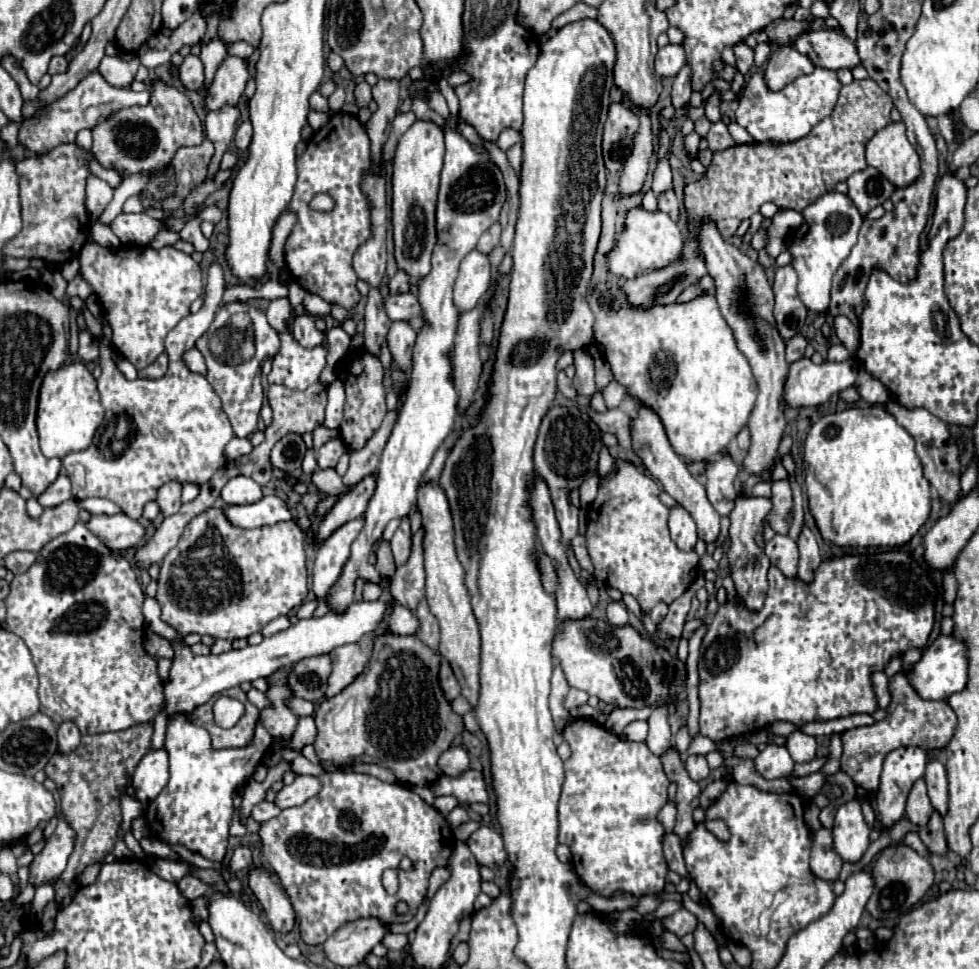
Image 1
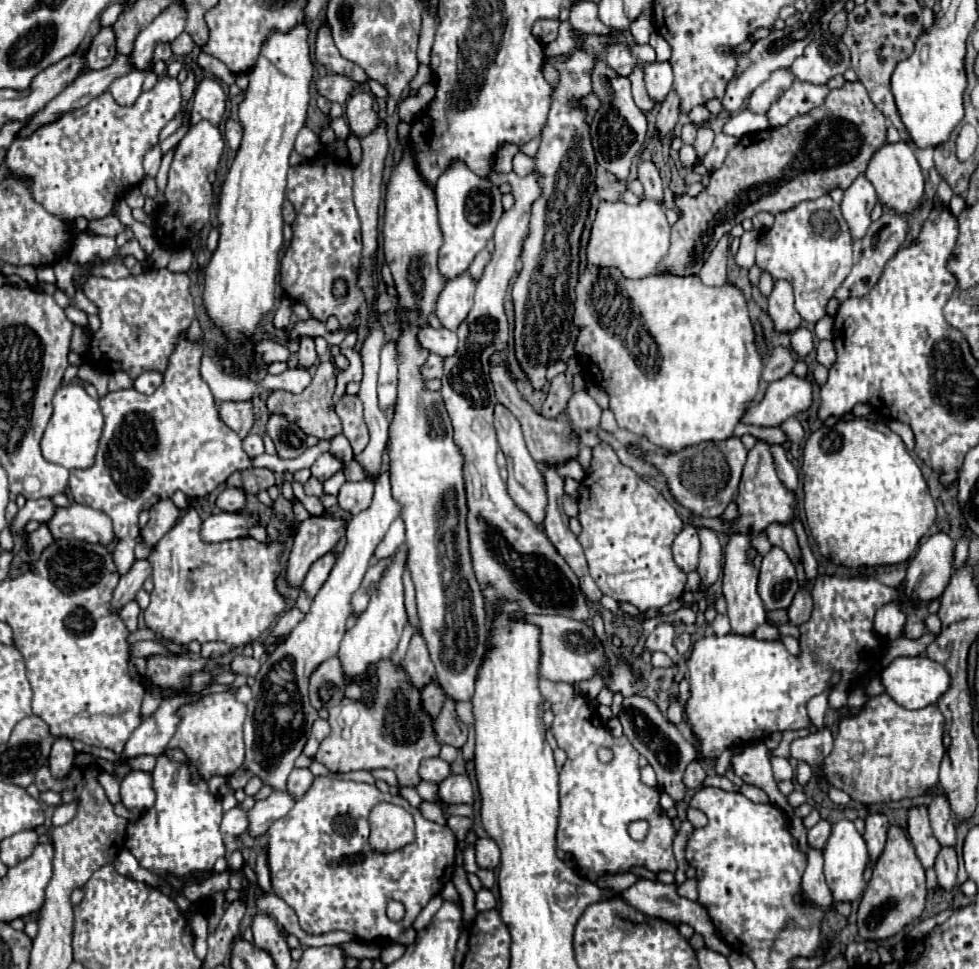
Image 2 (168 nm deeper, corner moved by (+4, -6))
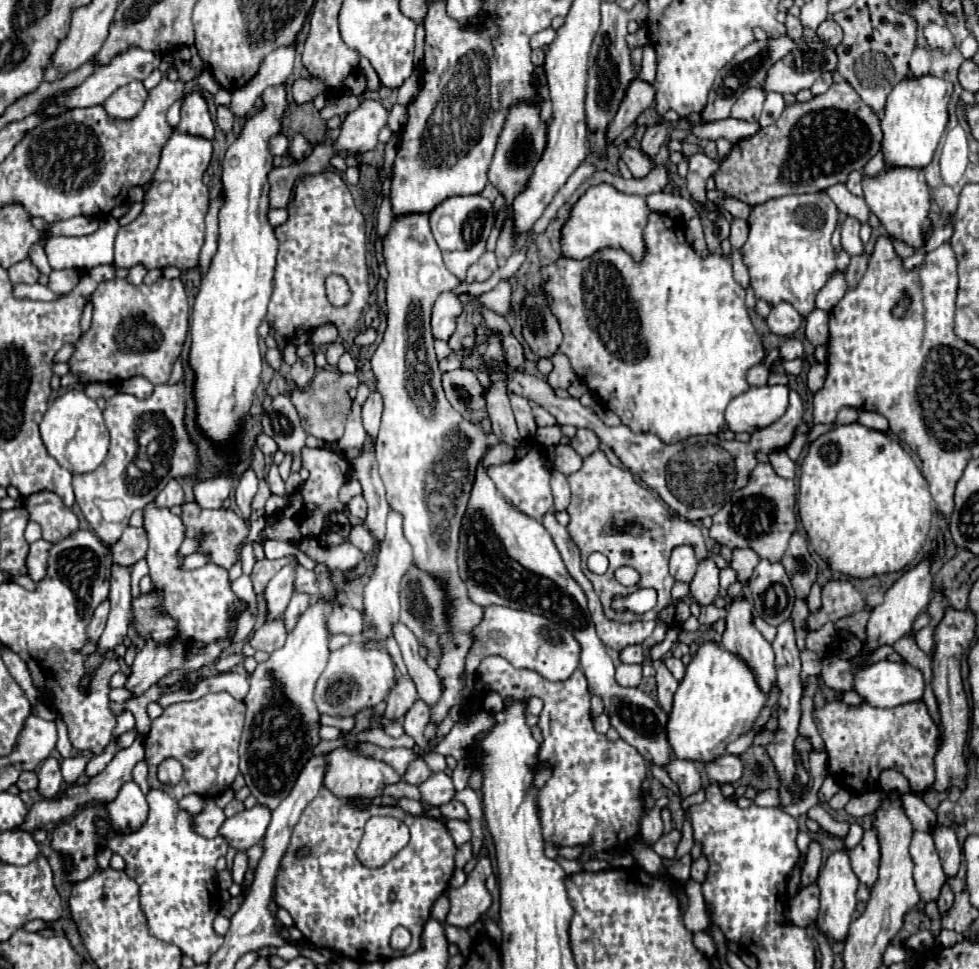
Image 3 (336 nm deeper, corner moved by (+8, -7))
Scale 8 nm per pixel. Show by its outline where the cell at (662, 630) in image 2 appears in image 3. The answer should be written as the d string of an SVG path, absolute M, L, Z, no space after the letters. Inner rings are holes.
M627 646L621 652L621 658L625 664L641 664L643 662L643 648L641 646Z

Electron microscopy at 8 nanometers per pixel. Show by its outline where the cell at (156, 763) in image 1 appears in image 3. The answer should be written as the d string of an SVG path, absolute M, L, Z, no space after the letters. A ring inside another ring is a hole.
M131 780L125 782L117 798L107 804L107 812L117 832L133 832L147 820L149 804L141 788Z

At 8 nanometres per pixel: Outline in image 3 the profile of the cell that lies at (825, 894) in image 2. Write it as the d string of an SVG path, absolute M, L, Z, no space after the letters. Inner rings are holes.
M809 884L801 888L801 892L789 902L789 920L797 926L809 926L817 918L819 912L819 886Z

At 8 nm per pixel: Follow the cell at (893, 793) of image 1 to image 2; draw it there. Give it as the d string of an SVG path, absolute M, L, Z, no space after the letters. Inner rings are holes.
M879 813L867 815L863 839L865 839L867 849L869 849L869 865L871 867L875 865L875 861L879 859L879 855L881 855L881 851L885 847L887 829L889 829L889 821L887 821L885 815L879 815Z

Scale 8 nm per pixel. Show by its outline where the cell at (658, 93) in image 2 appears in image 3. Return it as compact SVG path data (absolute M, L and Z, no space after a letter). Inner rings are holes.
M635 78L631 82L631 86L627 88L627 94L625 94L625 100L623 104L619 106L619 112L615 116L615 122L609 126L609 132L607 132L607 138L613 140L615 136L619 136L625 128L629 128L633 122L637 122L637 118L653 104L655 100L655 86L645 82L643 78Z

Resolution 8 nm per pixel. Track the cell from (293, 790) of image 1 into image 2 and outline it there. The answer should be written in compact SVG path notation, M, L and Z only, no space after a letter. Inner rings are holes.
M273 791L267 799L257 801L249 811L247 811L247 819L249 819L249 835L253 839L259 839L267 833L267 829L281 819L283 815L287 815L287 811L291 811L293 807L293 799L291 795L287 795L285 791Z

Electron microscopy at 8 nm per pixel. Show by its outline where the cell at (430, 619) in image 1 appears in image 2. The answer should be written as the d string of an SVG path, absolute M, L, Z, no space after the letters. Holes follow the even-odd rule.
M413 635L409 651L407 651L405 661L403 661L403 667L405 667L407 675L409 675L409 683L415 689L423 689L427 683L433 681L435 667L431 663L425 639L421 635Z

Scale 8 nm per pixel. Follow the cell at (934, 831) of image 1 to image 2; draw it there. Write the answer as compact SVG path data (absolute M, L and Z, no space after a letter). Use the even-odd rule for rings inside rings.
M941 847L939 859L935 863L939 887L945 891L953 891L957 885L957 855L951 847Z

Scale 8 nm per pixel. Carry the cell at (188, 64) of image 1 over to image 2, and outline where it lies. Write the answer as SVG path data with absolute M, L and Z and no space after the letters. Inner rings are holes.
M169 75L161 77L151 91L145 91L135 101L135 107L117 105L113 95L105 91L79 111L69 111L59 121L39 127L31 137L15 139L3 161L7 177L29 181L33 199L41 203L51 215L63 221L73 221L77 217L101 219L105 215L111 215L113 203L125 197L127 189L133 189L143 181L145 177L143 157L151 147L159 143L161 129L175 117L179 107L181 107L181 85L177 79Z

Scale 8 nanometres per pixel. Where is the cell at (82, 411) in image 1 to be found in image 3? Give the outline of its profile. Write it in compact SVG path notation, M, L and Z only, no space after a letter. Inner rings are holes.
M67 390L49 404L41 422L41 440L49 456L73 474L93 472L105 460L109 448L109 434L103 424L101 410L93 398L85 396L83 390Z

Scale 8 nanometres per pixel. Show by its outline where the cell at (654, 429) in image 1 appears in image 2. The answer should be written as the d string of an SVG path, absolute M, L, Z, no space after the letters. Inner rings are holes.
M711 529L699 531L701 539L701 557L699 557L699 583L707 589L719 579L721 567L723 567L723 549Z

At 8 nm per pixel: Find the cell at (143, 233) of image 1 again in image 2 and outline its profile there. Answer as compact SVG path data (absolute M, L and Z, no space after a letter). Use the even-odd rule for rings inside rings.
M107 215L101 219L89 221L89 231L97 233L97 235L115 235L117 237L123 231L123 225L115 215Z

